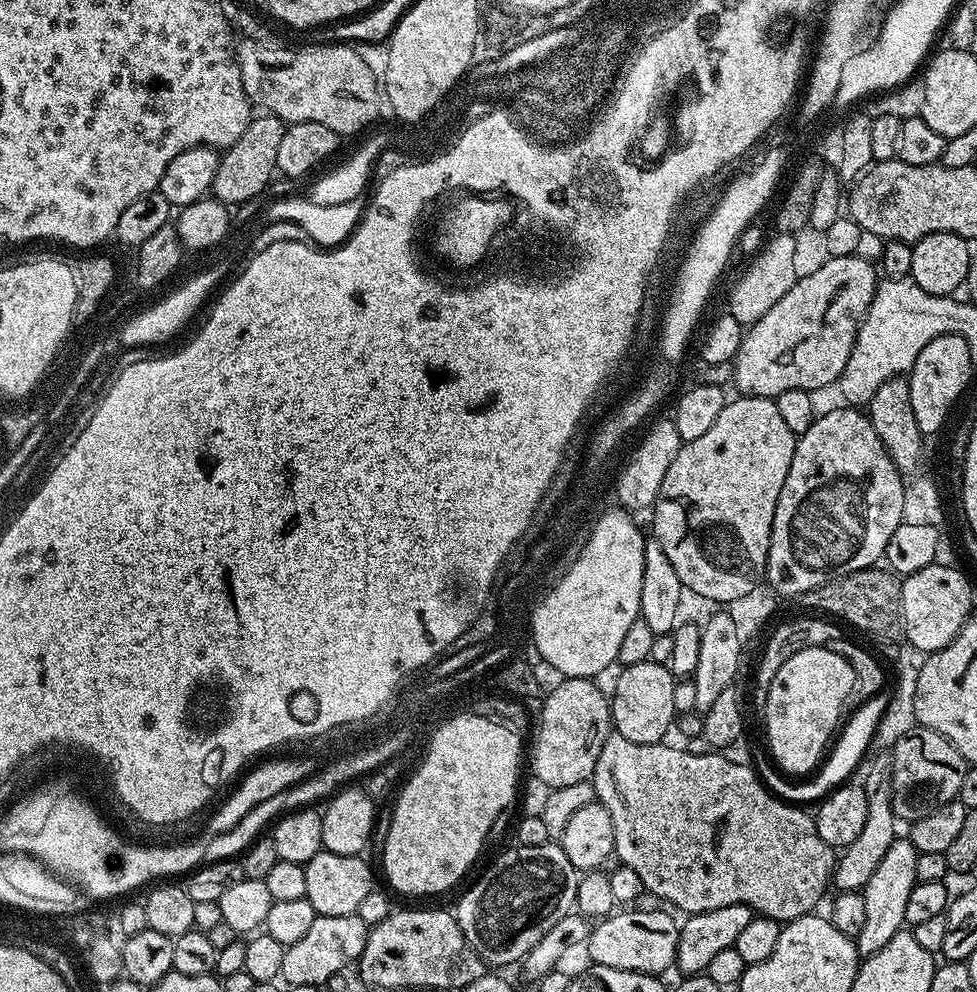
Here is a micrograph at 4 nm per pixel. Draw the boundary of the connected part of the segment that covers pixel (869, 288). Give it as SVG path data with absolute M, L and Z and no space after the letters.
M863 255L854 256L828 256L825 264L817 266L813 272L808 272L799 277L794 286L790 286L790 290L786 290L786 294L782 294L782 298L778 298L778 302L774 302L774 306L770 306L770 310L766 310L766 314L762 314L762 318L758 318L758 322L754 322L745 331L744 340L740 343L740 349L736 351L736 359L731 361L732 366L732 384L735 391L740 394L750 396L766 396L775 398L778 394L782 394L786 390L806 390L815 393L816 388L824 388L827 384L835 385L840 379L842 370L846 370L846 362L850 358L850 350L856 341L856 332L860 328L860 321L864 319L864 315L868 313L868 307L874 294L876 293L876 285L878 283L878 268L875 263L872 264L868 260L863 260Z

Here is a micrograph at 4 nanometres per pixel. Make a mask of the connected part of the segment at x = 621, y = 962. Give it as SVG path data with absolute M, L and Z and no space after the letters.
M616 910L605 916L593 927L588 935L589 961L602 966L614 966L614 970L634 970L664 974L676 963L680 924L668 912L632 912L636 910Z

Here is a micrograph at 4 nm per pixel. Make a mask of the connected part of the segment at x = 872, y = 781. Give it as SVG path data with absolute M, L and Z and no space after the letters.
M877 755L877 760L868 768L864 776L862 787L866 794L866 826L862 826L862 834L854 838L848 847L843 849L842 855L836 861L834 884L841 892L854 892L863 889L864 883L874 874L878 862L882 862L886 850L890 850L890 842L898 838L898 821L892 809L890 798L890 778L892 777L892 761L887 755Z

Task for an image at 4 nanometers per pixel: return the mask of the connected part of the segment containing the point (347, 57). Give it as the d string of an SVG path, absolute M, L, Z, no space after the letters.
M241 39L235 45L236 58L240 61L242 86L249 100L257 109L277 116L285 125L298 122L318 122L330 126L341 138L352 136L368 128L376 120L382 108L382 88L372 68L355 52L355 47L344 42L327 42L317 48L276 48L267 44L256 44L253 40Z

